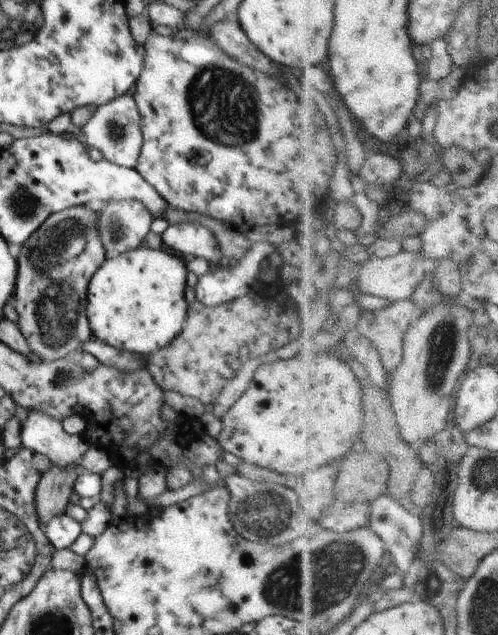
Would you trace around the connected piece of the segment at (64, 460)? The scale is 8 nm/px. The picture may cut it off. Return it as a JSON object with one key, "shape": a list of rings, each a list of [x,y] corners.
{"shape":[[[37,410],[29,411],[21,426],[22,446],[40,452],[60,467],[79,465],[91,445],[85,434],[70,435],[63,429],[61,421]]]}

